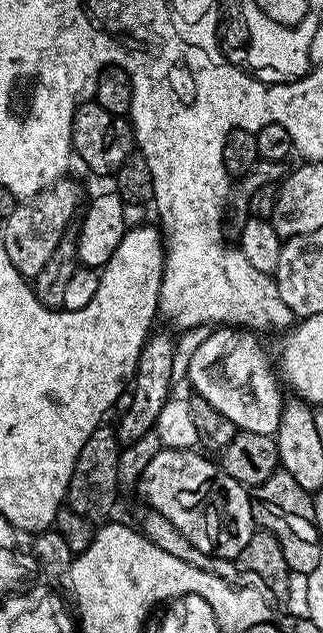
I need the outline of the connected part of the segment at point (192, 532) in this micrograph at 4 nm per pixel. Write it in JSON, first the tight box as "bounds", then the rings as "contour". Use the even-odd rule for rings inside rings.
{"bounds":[137,449,257,561],"contour":[[[162,449],[140,473],[137,490],[139,489],[140,493],[144,495],[141,496],[146,504],[167,517],[172,522],[174,530],[180,531],[201,554],[216,555],[219,559],[235,561],[238,560],[241,549],[245,549],[245,545],[249,545],[249,541],[255,536],[257,530],[251,508],[252,496],[249,494],[248,488],[233,481],[233,477],[229,477],[229,473],[225,473],[222,466],[216,460],[214,463],[211,459],[214,458],[195,449]]]}

